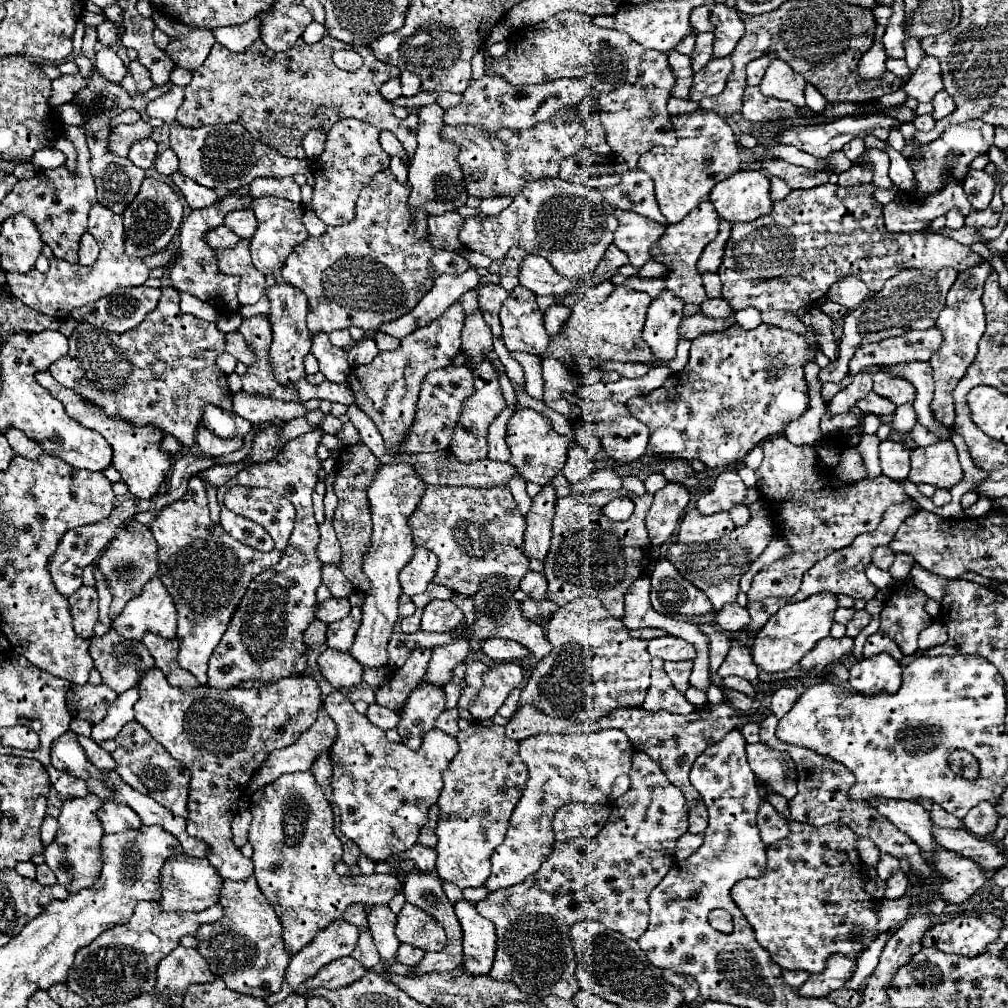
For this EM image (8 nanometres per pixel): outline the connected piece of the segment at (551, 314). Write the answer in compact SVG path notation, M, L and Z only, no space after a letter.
M551 305L547 311L545 311L545 327L547 327L547 333L549 335L559 335L565 321L569 319L571 311L565 307L565 305Z

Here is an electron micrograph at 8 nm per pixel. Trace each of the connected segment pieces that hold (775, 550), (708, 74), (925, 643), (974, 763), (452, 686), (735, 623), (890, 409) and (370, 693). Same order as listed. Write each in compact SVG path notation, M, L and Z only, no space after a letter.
M775 537L775 539L771 539L771 543L767 545L767 549L759 555L759 559L755 559L755 561L751 563L749 571L741 577L741 585L739 585L741 591L747 593L751 581L753 581L753 577L759 573L759 569L763 569L763 567L767 567L767 565L773 565L775 561L785 559L785 557L789 555L789 551L791 551L791 547L789 547L789 543L787 543L783 537Z
M731 55L727 57L717 57L713 59L707 69L701 69L693 77L693 87L691 87L691 101L699 101L703 97L713 97L719 95L725 89L727 77L731 75Z
M933 621L927 629L923 629L919 633L919 649L925 651L927 647L933 647L933 645L943 645L947 641L947 631L945 631L945 625L941 621Z
M955 749L949 753L949 765L951 765L951 771L965 777L967 781L977 781L979 779L979 761L963 751L963 749Z
M451 677L451 681L445 685L445 693L447 693L447 709L453 709L457 707L457 701L459 701L459 695L465 687L465 679L461 677Z
M735 603L735 605L727 605L727 609L717 613L715 621L727 633L741 633L747 627L747 623L751 621L751 617L749 617L745 607L739 607Z
M869 393L867 397L859 399L857 401L857 407L863 411L863 413L873 413L877 417L891 417L895 413L895 405L891 401L887 401L885 397L879 397L877 393Z
M357 687L357 689L353 689L349 693L349 699L351 701L363 699L365 703L375 703L375 689L371 689L371 687Z

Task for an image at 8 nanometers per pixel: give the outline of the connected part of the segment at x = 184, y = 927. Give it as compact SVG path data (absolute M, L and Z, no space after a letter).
M139 901L129 923L117 925L101 933L91 945L75 955L75 965L67 977L71 991L81 995L89 1005L125 1003L155 987L157 965L167 957L185 935L195 935L203 923L215 923L225 915L221 903L193 913L193 911L163 911L159 901Z

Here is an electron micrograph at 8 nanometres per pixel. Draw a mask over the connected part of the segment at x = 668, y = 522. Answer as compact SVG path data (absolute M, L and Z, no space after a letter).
M667 483L661 491L655 493L653 505L645 517L645 525L653 549L663 547L671 539L689 499L691 495L687 487L679 483Z

